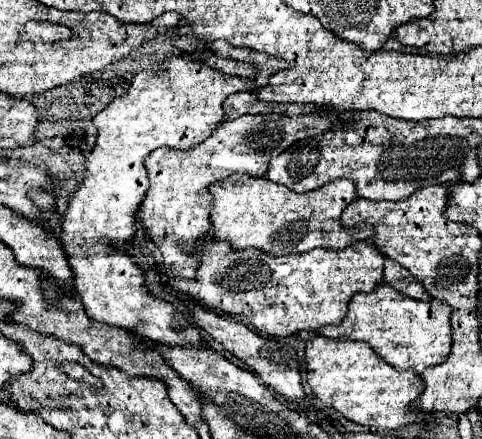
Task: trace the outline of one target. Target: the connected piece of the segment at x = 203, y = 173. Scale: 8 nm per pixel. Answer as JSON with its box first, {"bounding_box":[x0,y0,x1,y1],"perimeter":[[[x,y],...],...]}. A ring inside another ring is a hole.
{"bounding_box":[135,112,337,280],"perimeter":[[[313,112],[301,116],[285,116],[285,114],[267,114],[253,116],[243,114],[233,120],[225,120],[207,140],[189,150],[173,150],[173,148],[157,148],[145,158],[145,168],[149,172],[151,186],[145,192],[141,206],[135,216],[143,230],[149,234],[153,244],[161,252],[161,266],[169,280],[173,278],[195,278],[201,262],[201,244],[209,224],[209,190],[207,186],[223,180],[231,174],[249,174],[249,176],[265,176],[267,164],[273,156],[279,156],[283,150],[291,146],[291,142],[303,140],[307,136],[317,136],[325,132],[337,112]]]}

